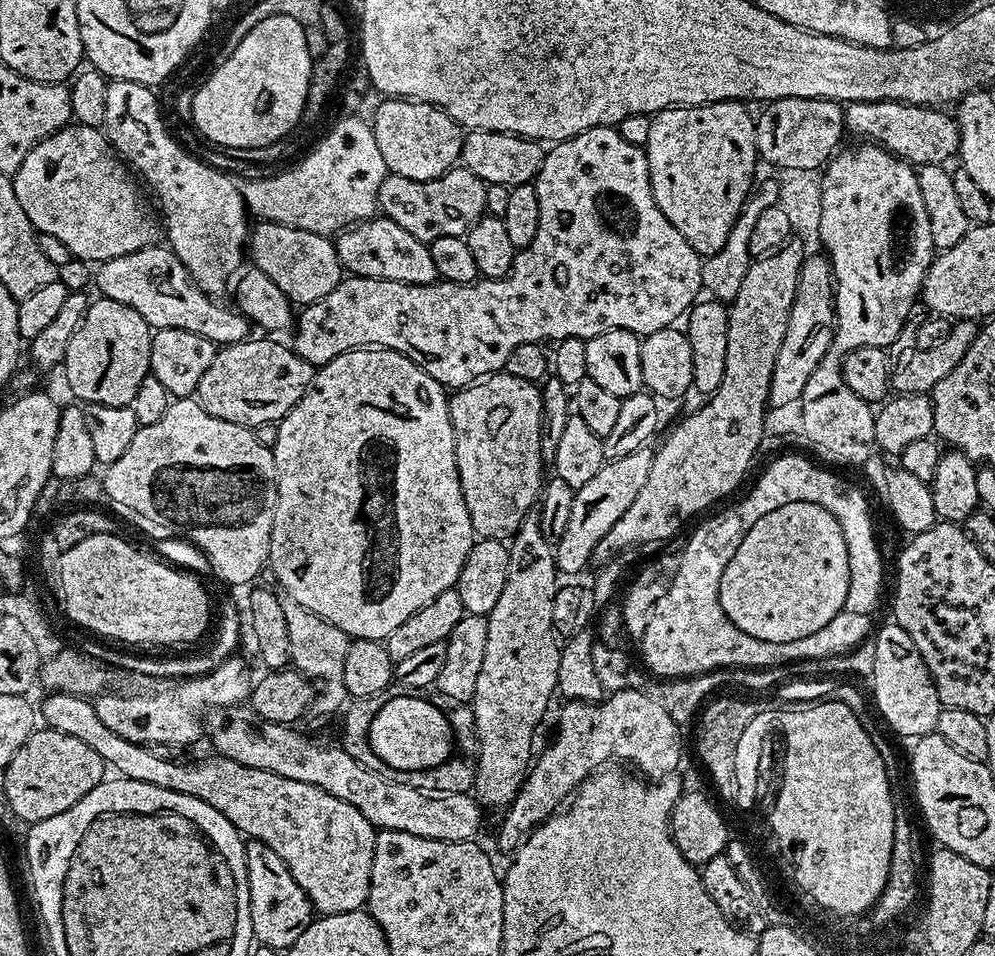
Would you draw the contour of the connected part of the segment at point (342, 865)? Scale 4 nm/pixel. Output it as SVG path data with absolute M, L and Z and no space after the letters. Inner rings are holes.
M52 692L44 701L39 701L38 712L47 727L55 732L70 734L70 738L78 738L78 742L86 742L86 746L96 751L111 771L112 768L116 771L113 773L117 777L134 782L146 782L150 786L174 790L187 796L197 796L202 802L214 806L214 810L222 813L245 837L260 840L266 846L270 846L270 850L274 850L278 858L288 856L286 861L288 868L296 868L296 864L300 864L300 872L304 872L304 876L312 872L312 876L316 876L312 892L328 892L328 888L344 888L344 896L316 896L314 908L317 913L333 916L365 907L372 873L372 859L376 849L377 829L373 828L370 822L366 822L366 818L362 818L362 814L358 814L358 810L354 810L350 802L342 802L342 798L334 798L334 794L326 794L326 790L318 786L306 786L306 782L294 782L273 772L247 768L233 760L215 758L216 760L200 760L197 764L179 764L179 759L176 758L163 760L152 752L151 747L126 742L126 738L118 738L114 730L109 730L98 719L95 703L82 696Z

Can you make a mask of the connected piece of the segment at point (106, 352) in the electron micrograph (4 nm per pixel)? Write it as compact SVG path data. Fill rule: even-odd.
M96 298L89 303L82 322L76 328L62 365L68 388L84 404L102 406L131 405L142 378L150 375L150 346L153 328L130 306Z

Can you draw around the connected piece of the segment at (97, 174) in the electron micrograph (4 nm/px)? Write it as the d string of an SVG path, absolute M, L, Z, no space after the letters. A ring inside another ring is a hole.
M73 122L38 142L38 146L26 154L22 166L18 166L11 181L14 194L37 233L54 234L54 238L60 239L75 259L103 262L110 258L122 258L124 254L134 254L134 250L150 248L157 243L157 217L154 212L152 217L152 212L140 193L141 185L134 176L132 181L131 175L133 173L122 163L121 157L108 143L108 138L101 129Z

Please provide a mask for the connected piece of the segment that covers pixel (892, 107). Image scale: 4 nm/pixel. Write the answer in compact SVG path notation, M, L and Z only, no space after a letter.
M853 100L845 107L844 126L856 138L880 145L913 166L944 164L957 155L960 135L955 119L936 106L902 104L899 100Z

